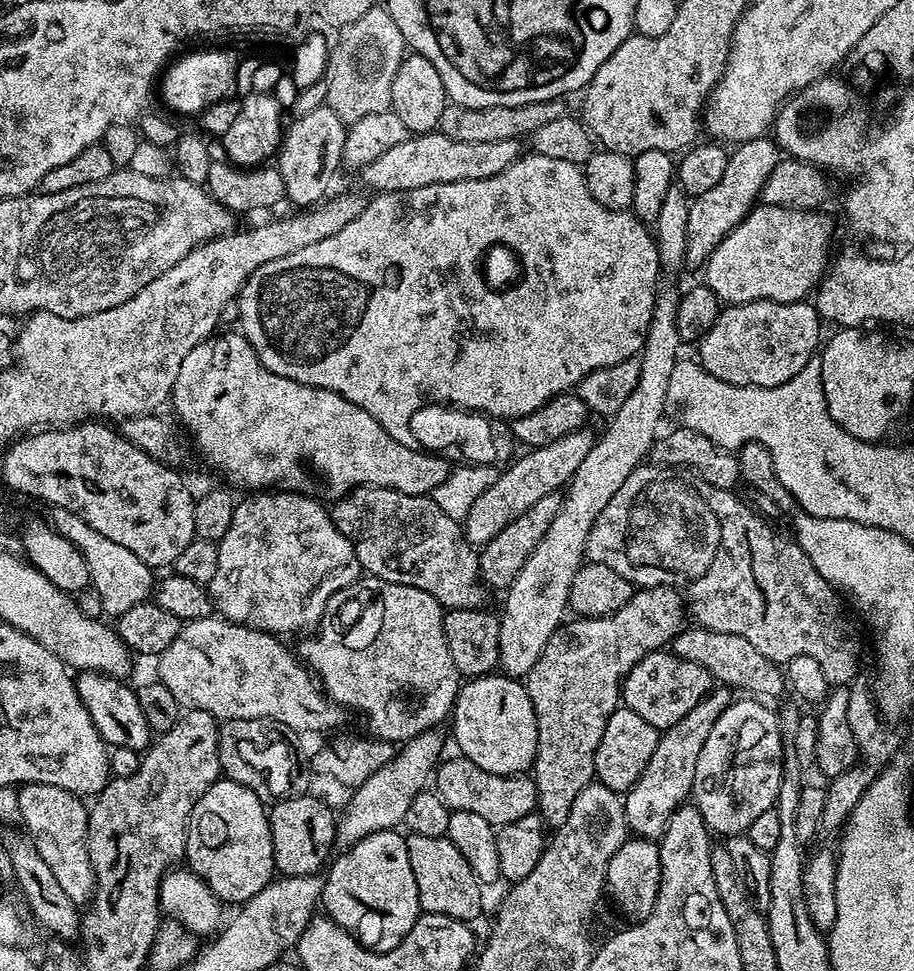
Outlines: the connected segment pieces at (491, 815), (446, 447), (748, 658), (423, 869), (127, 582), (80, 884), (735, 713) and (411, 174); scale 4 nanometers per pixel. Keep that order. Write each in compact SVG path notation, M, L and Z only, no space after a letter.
M453 754L452 757L441 759L434 772L434 788L444 799L449 810L461 812L470 810L470 814L478 814L486 818L493 826L518 822L518 818L526 818L536 812L536 783L531 775L499 776L482 770L465 756Z
M428 404L418 409L416 419L412 421L412 434L417 438L428 436L436 441L426 446L429 453L439 454L445 458L461 456L464 459L461 461L468 466L503 465L513 459L517 451L515 448L518 448L518 441L505 421L443 404Z
M703 626L687 627L670 642L670 650L687 661L698 662L713 679L731 689L742 688L754 696L778 696L786 688L783 669L751 646L741 635L711 631Z
M411 834L406 839L406 850L410 854L410 870L414 870L414 882L418 882L418 898L420 907L424 912L433 912L449 916L455 920L472 922L480 912L480 891L482 885L479 878L470 870L470 862L458 854L458 846L450 842L447 836L438 838L425 838L423 834Z
M52 508L50 514L50 523L52 527L62 534L62 538L70 538L74 546L86 558L86 566L90 570L90 586L97 592L101 603L101 610L105 617L119 618L130 610L130 606L138 606L143 600L149 599L154 592L154 569L138 554L133 554L131 550L126 550L126 546L118 546L118 542L113 542L111 538L106 538L94 530L78 514L70 514L70 510L61 508Z
M22 784L16 792L18 802L19 823L26 824L27 835L32 837L38 854L42 854L46 866L50 866L54 879L61 884L66 898L70 898L77 906L87 905L96 888L94 870L88 857L88 809L89 805L81 797L75 796L70 790L62 790L62 786L46 786L45 784Z
M756 698L737 699L729 704L728 709L714 722L710 738L698 754L698 767L694 770L694 786L691 799L708 823L713 833L721 832L724 838L747 833L750 822L766 810L774 807L778 799L778 786L784 777L784 757L786 755L786 736L780 733L781 717L772 713L764 703Z
M439 130L409 135L408 139L398 142L398 146L390 146L382 158L374 158L365 168L359 169L358 176L373 193L405 192L418 190L422 186L434 186L446 182L474 182L478 178L494 178L494 174L502 174L512 163L522 155L521 141L507 140L506 142L457 142L454 138L446 138Z

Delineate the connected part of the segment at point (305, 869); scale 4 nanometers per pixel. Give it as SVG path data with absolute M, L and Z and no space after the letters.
M293 794L287 796L285 800L275 801L268 812L268 825L270 826L270 838L272 839L272 853L276 863L276 872L281 877L319 873L329 863L330 855L328 856L328 854L331 850L334 850L337 819L337 813L329 808L326 802L307 794Z

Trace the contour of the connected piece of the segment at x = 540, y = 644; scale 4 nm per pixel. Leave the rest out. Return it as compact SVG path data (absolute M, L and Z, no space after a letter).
M664 287L657 293L654 314L651 315L650 326L647 328L647 337L639 355L640 370L638 384L630 392L619 410L609 419L609 424L602 436L597 437L593 446L586 454L586 459L578 466L565 487L558 514L555 515L546 534L541 542L530 554L530 558L523 564L522 570L515 576L515 580L505 591L504 608L500 610L499 624L499 669L503 675L512 679L527 677L530 669L538 662L546 642L550 640L565 619L564 614L568 612L568 598L570 586L573 584L574 574L580 569L584 562L588 549L588 538L590 530L598 514L605 509L606 503L621 488L626 478L643 463L649 455L652 444L659 435L660 422L667 404L665 402L666 390L669 389L669 378L671 371L679 361L678 348L682 346L677 326L677 304L679 302L679 291Z

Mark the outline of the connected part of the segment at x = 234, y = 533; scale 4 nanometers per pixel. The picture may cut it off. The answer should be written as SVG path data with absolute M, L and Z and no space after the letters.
M260 490L255 494L248 494L245 500L241 499L234 510L234 522L230 522L230 530L218 542L218 571L206 587L208 595L212 598L213 609L223 619L244 624L248 628L257 628L259 632L271 632L273 634L284 634L280 632L304 632L308 634L319 625L320 618L324 614L324 602L326 599L324 588L324 575L340 568L343 564L352 564L352 543L338 530L338 526L332 520L332 513L327 507L323 508L316 500L311 500L311 495L303 492L285 492L283 490Z

